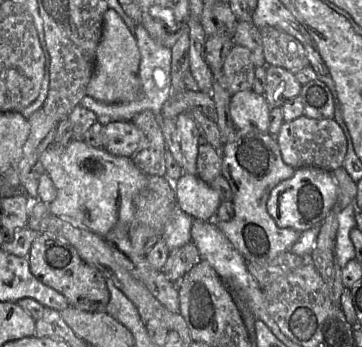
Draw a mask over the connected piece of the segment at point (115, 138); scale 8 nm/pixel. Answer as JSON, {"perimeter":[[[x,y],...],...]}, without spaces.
{"perimeter":[[[112,121],[103,125],[103,149],[112,155],[131,157],[143,145],[143,136],[131,121]]]}

